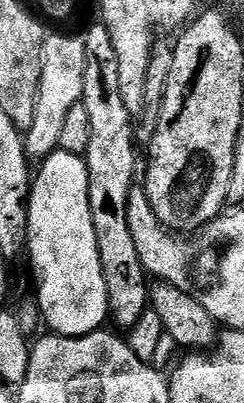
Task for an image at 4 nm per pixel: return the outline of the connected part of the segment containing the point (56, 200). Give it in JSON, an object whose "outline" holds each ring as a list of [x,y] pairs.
{"outline":[[[59,148],[51,153],[45,161],[39,162],[34,173],[34,180],[28,195],[28,248],[27,256],[32,256],[32,273],[36,276],[36,297],[40,300],[40,313],[44,316],[44,321],[49,325],[53,334],[61,337],[84,337],[88,333],[97,332],[101,328],[103,321],[109,320],[108,296],[106,295],[106,279],[102,271],[102,259],[98,255],[98,235],[94,235],[94,219],[90,215],[90,195],[88,188],[90,179],[88,178],[88,162],[81,154],[71,153]]]}

